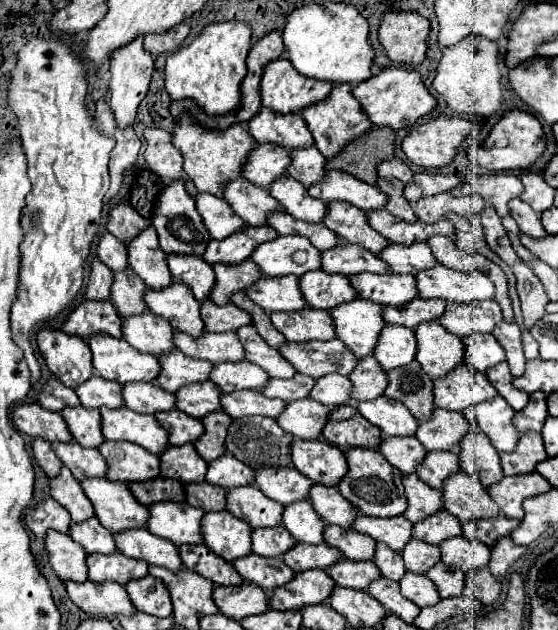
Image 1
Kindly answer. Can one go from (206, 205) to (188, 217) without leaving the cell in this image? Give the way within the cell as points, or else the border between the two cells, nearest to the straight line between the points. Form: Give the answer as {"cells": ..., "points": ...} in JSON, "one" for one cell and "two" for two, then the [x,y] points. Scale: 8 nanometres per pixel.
{"cells":"two","points":[[196,199],[197,211],[199,212],[199,215],[201,215],[201,217],[203,218],[203,223],[205,224],[205,227],[209,230],[212,240]]}

